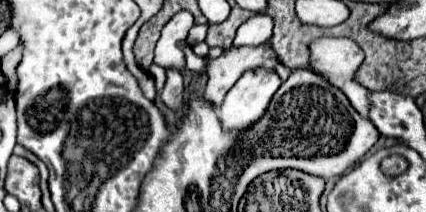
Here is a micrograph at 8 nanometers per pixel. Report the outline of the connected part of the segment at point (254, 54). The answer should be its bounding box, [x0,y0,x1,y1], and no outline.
[205,43,279,109]

